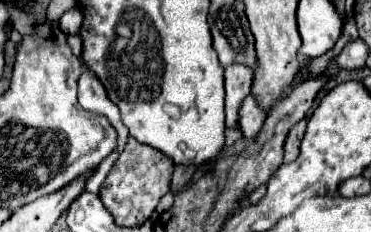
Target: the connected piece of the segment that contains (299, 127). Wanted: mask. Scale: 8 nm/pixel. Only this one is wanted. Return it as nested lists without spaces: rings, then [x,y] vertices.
[[[307,119],[295,123],[285,139],[285,157],[283,157],[283,163],[291,163],[297,155],[299,155],[299,143],[303,139],[303,133],[305,133],[305,125],[307,125]]]

